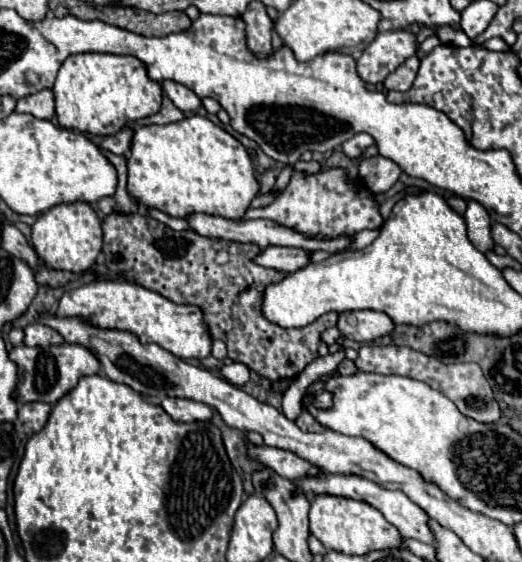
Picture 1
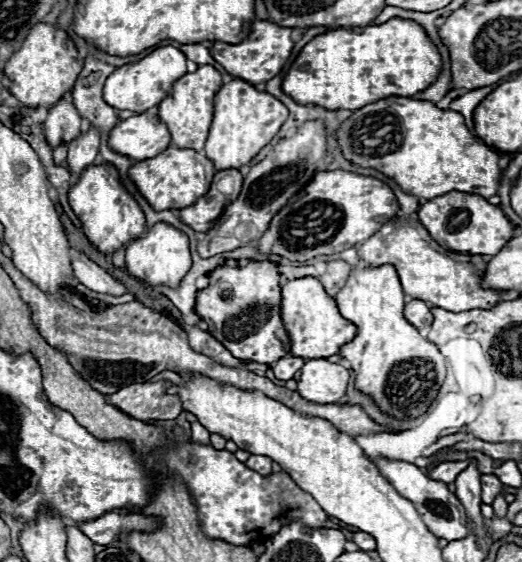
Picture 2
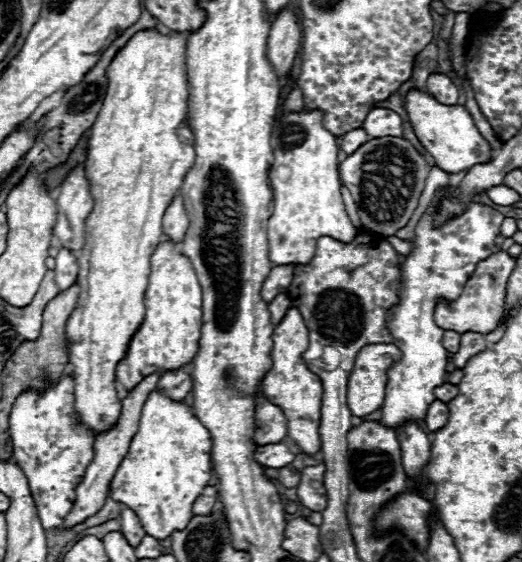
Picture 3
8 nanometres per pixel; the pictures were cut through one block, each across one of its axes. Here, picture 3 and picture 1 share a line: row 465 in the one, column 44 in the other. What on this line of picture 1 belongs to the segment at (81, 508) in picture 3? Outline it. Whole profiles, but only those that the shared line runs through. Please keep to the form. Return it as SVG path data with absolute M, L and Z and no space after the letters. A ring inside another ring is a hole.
M42 90L42 92L34 94L34 96L26 96L26 98L18 100L16 112L32 114L32 116L42 118L42 120L52 120L52 116L54 116L54 96L52 96L52 90Z

